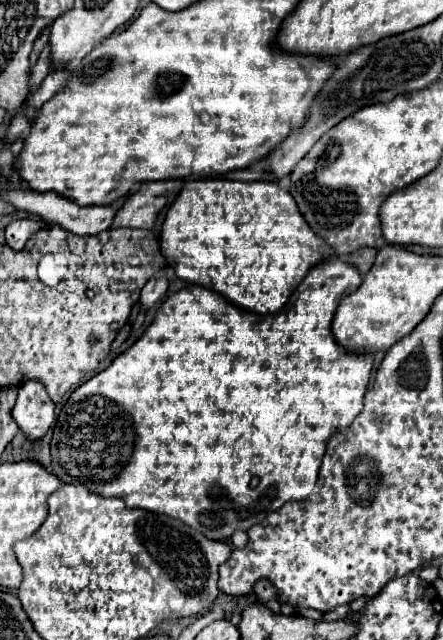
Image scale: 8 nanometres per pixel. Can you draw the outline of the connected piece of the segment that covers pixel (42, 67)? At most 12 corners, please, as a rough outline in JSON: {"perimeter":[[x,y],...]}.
{"perimeter":[[50,43],[44,45],[32,69],[30,93],[34,93],[42,79],[50,73],[48,65]]}

